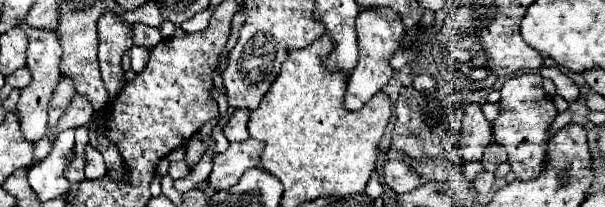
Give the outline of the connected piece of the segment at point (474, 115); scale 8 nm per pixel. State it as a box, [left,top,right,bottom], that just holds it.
[458,104,492,162]

